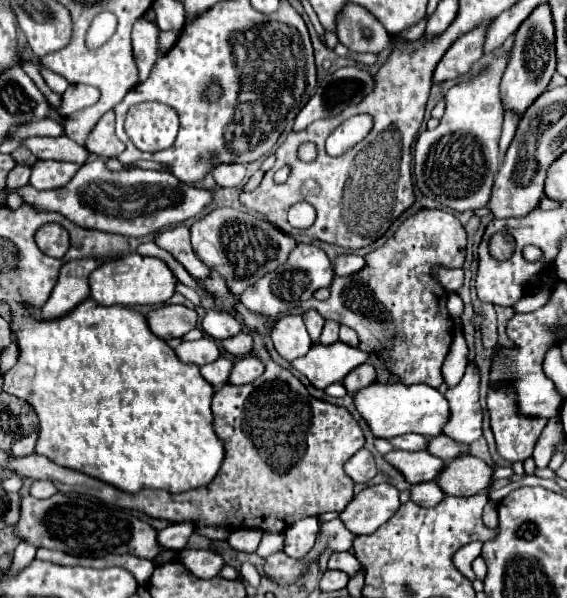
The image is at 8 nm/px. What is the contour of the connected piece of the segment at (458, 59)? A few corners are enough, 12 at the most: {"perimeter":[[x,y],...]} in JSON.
{"perimeter":[[494,20],[458,36],[434,70],[434,82],[458,78],[482,56]]}

